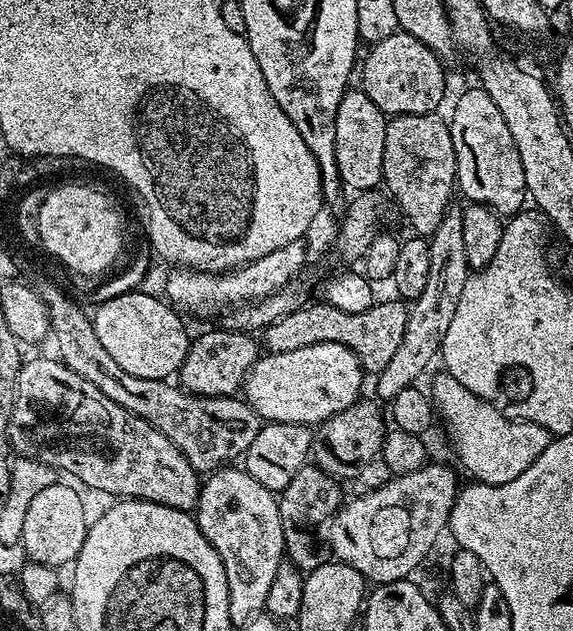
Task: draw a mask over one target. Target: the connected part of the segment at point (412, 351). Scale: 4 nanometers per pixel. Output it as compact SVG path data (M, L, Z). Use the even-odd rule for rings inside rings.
M450 207L438 223L438 231L434 231L428 241L430 247L430 276L422 295L411 302L408 318L404 321L404 334L392 353L388 362L383 362L376 381L375 396L381 402L390 403L398 395L398 391L406 391L406 387L416 385L419 377L428 369L428 364L437 360L442 339L446 339L446 331L454 320L454 310L458 308L458 298L462 295L462 287L466 287L470 276L466 259L466 242L462 240L462 208Z

